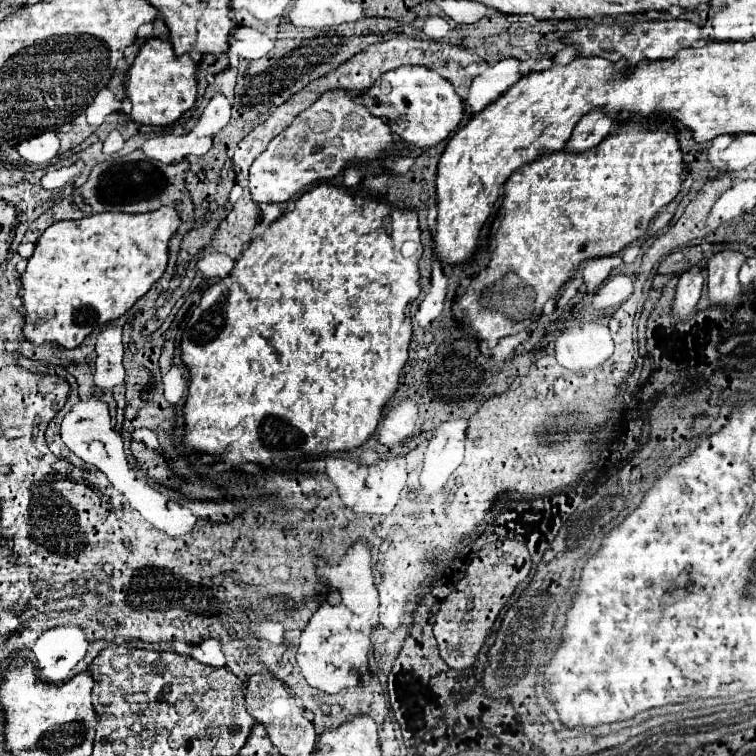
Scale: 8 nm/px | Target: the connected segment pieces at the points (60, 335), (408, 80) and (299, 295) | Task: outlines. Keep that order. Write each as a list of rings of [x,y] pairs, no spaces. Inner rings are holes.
[[[161,207],[157,211],[151,211],[151,213],[137,213],[137,215],[131,215],[131,213],[97,213],[97,215],[91,215],[91,217],[83,217],[83,219],[77,219],[77,221],[59,221],[55,225],[51,225],[35,243],[35,253],[29,257],[27,261],[27,269],[25,273],[21,275],[21,285],[23,285],[23,307],[25,307],[25,325],[23,325],[23,335],[27,341],[35,343],[35,345],[41,345],[41,343],[57,343],[65,349],[75,349],[81,345],[81,341],[93,331],[93,327],[97,325],[105,325],[109,321],[115,321],[119,319],[123,313],[127,313],[133,303],[143,297],[151,287],[153,283],[163,275],[165,271],[165,265],[167,265],[167,259],[169,259],[169,251],[167,251],[167,245],[169,245],[169,239],[171,235],[177,231],[179,227],[179,215],[173,207]]]
[[[407,65],[383,73],[375,85],[361,93],[363,105],[371,115],[381,117],[395,135],[417,147],[433,147],[449,137],[463,119],[463,101],[453,85],[439,77],[433,69]]]
[[[319,183],[315,187],[311,187],[307,193],[303,193],[297,203],[295,203],[295,209],[289,211],[289,213],[283,213],[275,223],[271,223],[265,233],[261,235],[261,239],[253,239],[249,249],[243,251],[241,259],[235,261],[235,267],[231,271],[229,277],[225,279],[219,279],[217,283],[213,283],[205,293],[203,293],[203,299],[201,303],[195,307],[185,331],[183,331],[183,341],[181,341],[181,359],[183,363],[187,365],[189,373],[191,373],[191,381],[189,381],[189,393],[187,393],[187,401],[185,401],[185,407],[183,407],[183,413],[185,413],[185,437],[183,437],[183,443],[185,447],[189,449],[197,449],[197,451],[205,451],[205,453],[211,453],[213,457],[217,457],[217,461],[225,461],[225,463],[231,463],[231,465],[241,465],[241,463],[261,463],[261,461],[267,461],[267,459],[275,459],[275,455],[279,457],[293,457],[295,451],[305,451],[305,453],[313,453],[313,451],[341,451],[347,449],[347,447],[359,447],[363,445],[377,429],[377,423],[381,419],[381,411],[385,407],[385,403],[393,397],[393,393],[397,391],[397,385],[399,385],[399,375],[401,375],[401,369],[407,361],[407,349],[409,349],[409,341],[411,341],[411,317],[409,317],[409,303],[413,303],[419,295],[419,257],[423,253],[423,247],[421,247],[421,241],[419,241],[419,225],[417,225],[417,213],[415,211],[401,211],[401,209],[395,209],[391,207],[389,203],[385,201],[375,201],[375,199],[363,199],[361,195],[353,195],[341,187],[335,187],[335,185],[327,185],[327,183]]]

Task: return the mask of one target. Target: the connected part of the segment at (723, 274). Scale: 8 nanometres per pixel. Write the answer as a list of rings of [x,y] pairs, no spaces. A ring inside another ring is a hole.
[[[719,251],[707,259],[707,289],[713,305],[737,305],[741,299],[739,269],[745,263],[745,255],[739,251]]]

